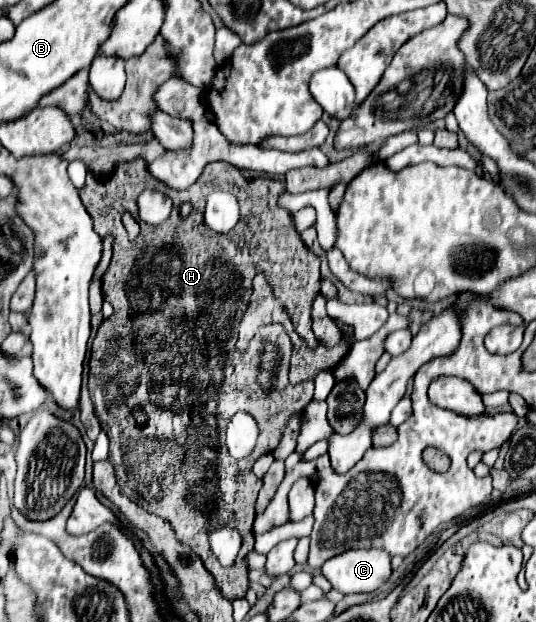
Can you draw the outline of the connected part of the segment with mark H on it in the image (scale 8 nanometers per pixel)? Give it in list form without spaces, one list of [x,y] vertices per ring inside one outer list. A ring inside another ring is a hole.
[[[138,158],[130,164],[120,164],[112,174],[104,176],[104,178],[94,178],[92,174],[88,174],[86,188],[80,190],[80,198],[86,206],[86,212],[94,220],[94,230],[102,238],[106,234],[112,234],[116,240],[110,268],[106,270],[106,274],[102,278],[104,298],[114,306],[114,314],[108,320],[104,320],[98,328],[98,334],[94,338],[92,352],[90,352],[90,378],[88,378],[88,388],[90,388],[94,408],[96,408],[96,416],[100,420],[102,430],[108,434],[108,440],[110,440],[110,462],[114,464],[122,494],[128,496],[130,500],[138,502],[150,514],[156,514],[172,524],[176,538],[182,544],[190,546],[202,558],[204,566],[214,576],[216,586],[220,588],[220,592],[226,600],[244,598],[246,590],[248,590],[248,570],[244,564],[244,556],[254,546],[254,534],[252,534],[252,522],[256,516],[254,502],[256,502],[258,488],[262,484],[252,474],[252,464],[260,456],[272,452],[278,446],[282,432],[286,428],[286,420],[290,420],[290,416],[304,410],[304,406],[312,400],[314,382],[310,378],[314,378],[318,370],[324,370],[324,368],[332,370],[334,364],[346,352],[346,342],[342,342],[334,348],[326,348],[324,344],[318,346],[318,342],[314,342],[310,312],[312,312],[314,298],[320,294],[320,260],[302,242],[300,234],[294,228],[292,216],[278,206],[278,194],[282,190],[284,190],[284,184],[280,180],[272,180],[272,178],[248,180],[232,164],[214,162],[204,168],[202,176],[198,178],[198,182],[194,186],[190,186],[184,192],[176,192],[176,190],[170,190],[168,186],[158,184],[148,174],[146,162],[142,158]],[[218,186],[230,186],[230,194],[236,196],[236,200],[240,204],[240,212],[244,212],[242,218],[238,220],[238,224],[226,234],[214,232],[204,222],[206,194]],[[142,190],[160,190],[174,200],[174,208],[172,208],[172,214],[168,220],[164,220],[158,226],[150,226],[138,218],[136,198],[140,196]],[[182,202],[190,202],[194,206],[192,214],[186,220],[178,218],[178,210],[176,210]],[[124,210],[128,210],[134,218],[138,218],[138,222],[142,226],[142,232],[134,242],[128,240],[126,230],[122,226]],[[258,272],[264,272],[266,276],[280,276],[282,286],[280,286],[280,290],[276,290],[276,296],[284,300],[286,312],[292,314],[292,323],[291,320],[262,320],[262,326],[272,323],[282,324],[285,321],[285,329],[289,331],[288,336],[292,338],[292,344],[290,344],[290,338],[270,336],[270,328],[264,328],[250,342],[250,348],[248,348],[250,352],[240,354],[234,346],[236,336],[238,336],[236,330],[238,330],[238,324],[246,310],[246,302],[252,292],[252,278]],[[262,336],[266,340],[268,338],[274,340],[274,344],[278,344],[278,348],[284,356],[280,360],[280,364],[274,368],[274,386],[276,388],[272,388],[270,392],[266,392],[266,388],[258,388],[258,382],[256,382],[256,378],[258,378],[258,344],[262,344]],[[290,352],[292,352],[290,382],[296,386],[292,386],[286,378]],[[190,388],[204,390],[206,398],[200,398],[200,400],[192,402],[192,406],[190,406]],[[136,408],[148,416],[148,422],[144,426],[138,426],[134,420]],[[248,408],[258,420],[260,436],[258,436],[258,442],[256,442],[252,454],[236,462],[230,458],[226,442],[224,442],[226,424],[228,424],[228,418],[236,410],[248,412]],[[264,440],[266,442],[270,440],[266,448],[260,446],[260,442],[264,444]],[[236,474],[242,474],[240,482],[236,482]],[[216,526],[232,526],[242,536],[240,556],[236,558],[234,566],[224,568],[218,562],[218,558],[210,552],[208,534],[210,534],[210,528],[216,528]]]

